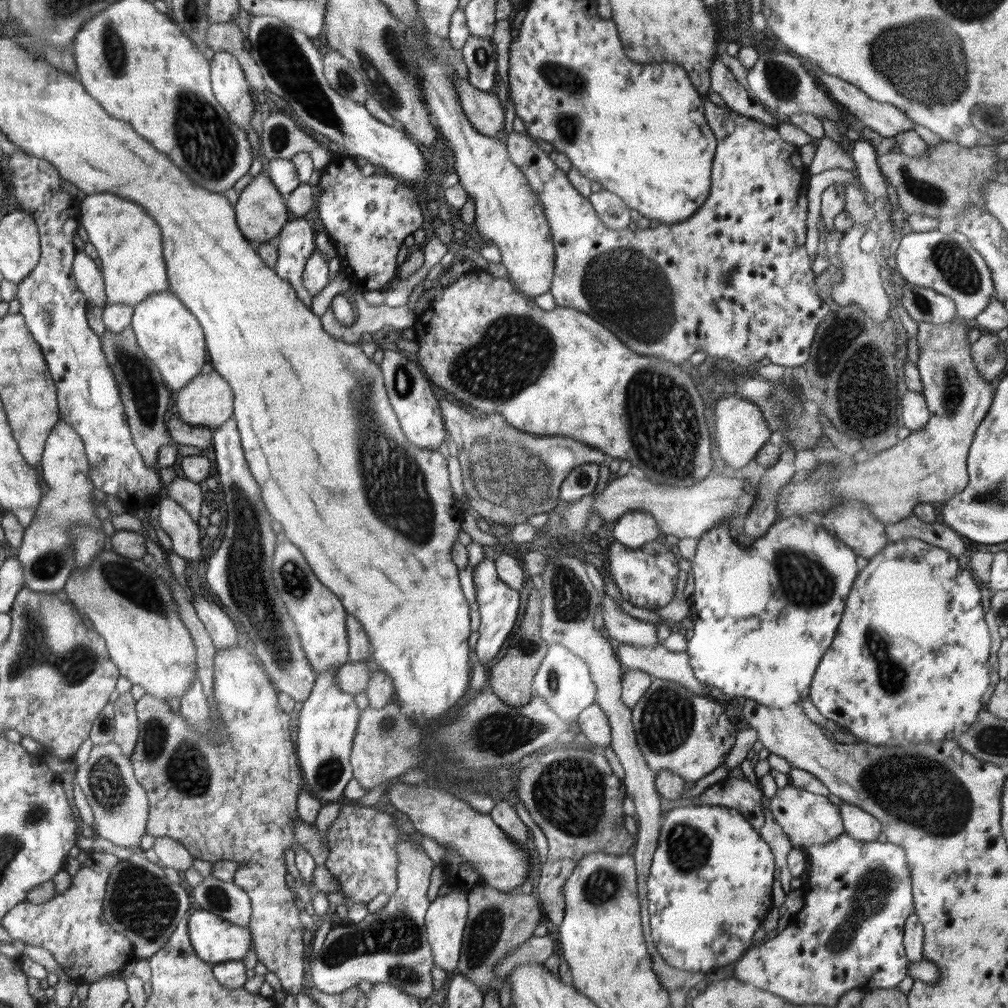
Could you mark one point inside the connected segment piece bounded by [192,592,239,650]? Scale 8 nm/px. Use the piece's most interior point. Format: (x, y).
(222, 630)

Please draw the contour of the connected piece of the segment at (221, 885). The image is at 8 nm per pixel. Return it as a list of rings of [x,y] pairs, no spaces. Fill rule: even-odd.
[[[210,875],[189,891],[193,908],[212,912],[234,925],[249,928],[250,898],[233,881],[218,880],[218,877]]]

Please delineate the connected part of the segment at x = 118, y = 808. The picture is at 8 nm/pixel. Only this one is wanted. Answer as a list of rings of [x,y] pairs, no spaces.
[[[114,741],[108,744],[93,745],[85,764],[77,768],[75,782],[82,788],[88,806],[92,809],[94,822],[97,825],[98,836],[116,846],[131,848],[140,846],[140,841],[146,835],[145,827],[148,820],[149,801],[142,787],[135,778],[131,760],[122,754],[122,750]]]

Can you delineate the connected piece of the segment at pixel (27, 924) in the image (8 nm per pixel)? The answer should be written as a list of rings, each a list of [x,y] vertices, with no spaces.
[[[92,850],[86,860],[81,863],[77,874],[72,877],[72,883],[70,883],[70,887],[66,889],[66,892],[56,893],[45,904],[36,905],[27,901],[19,903],[3,917],[2,926],[9,932],[12,939],[18,938],[24,944],[46,948],[54,956],[54,960],[58,962],[62,970],[72,977],[76,984],[91,984],[105,978],[109,972],[118,970],[135,956],[132,942],[122,933],[117,933],[106,922],[103,914],[103,901],[105,900],[108,877],[112,869],[116,867],[118,859],[120,858],[116,855]]]

